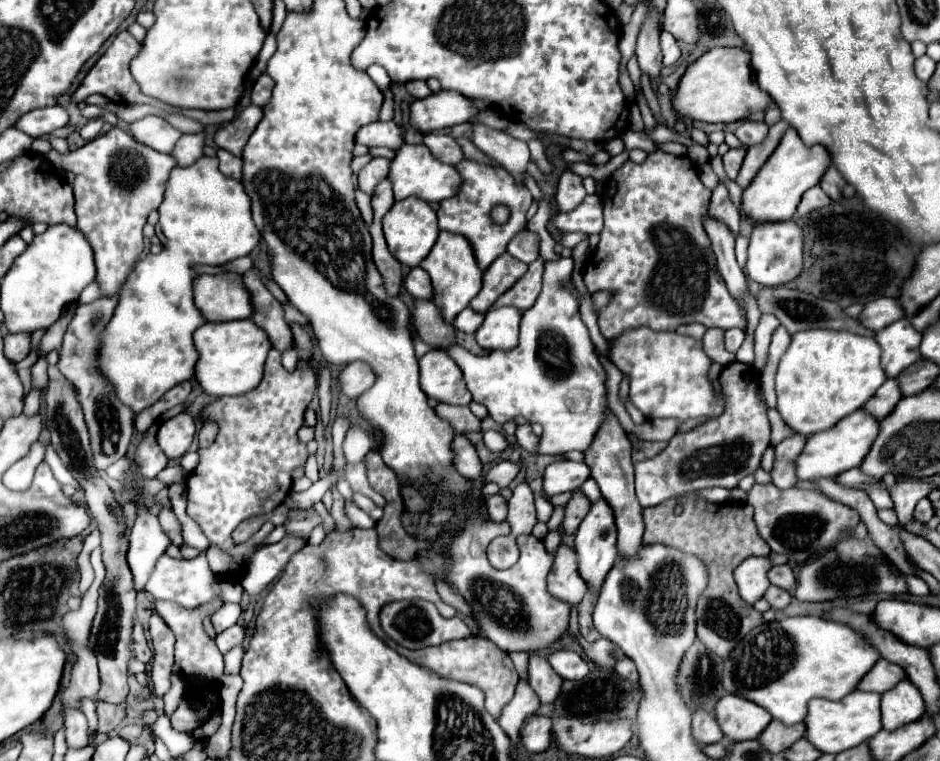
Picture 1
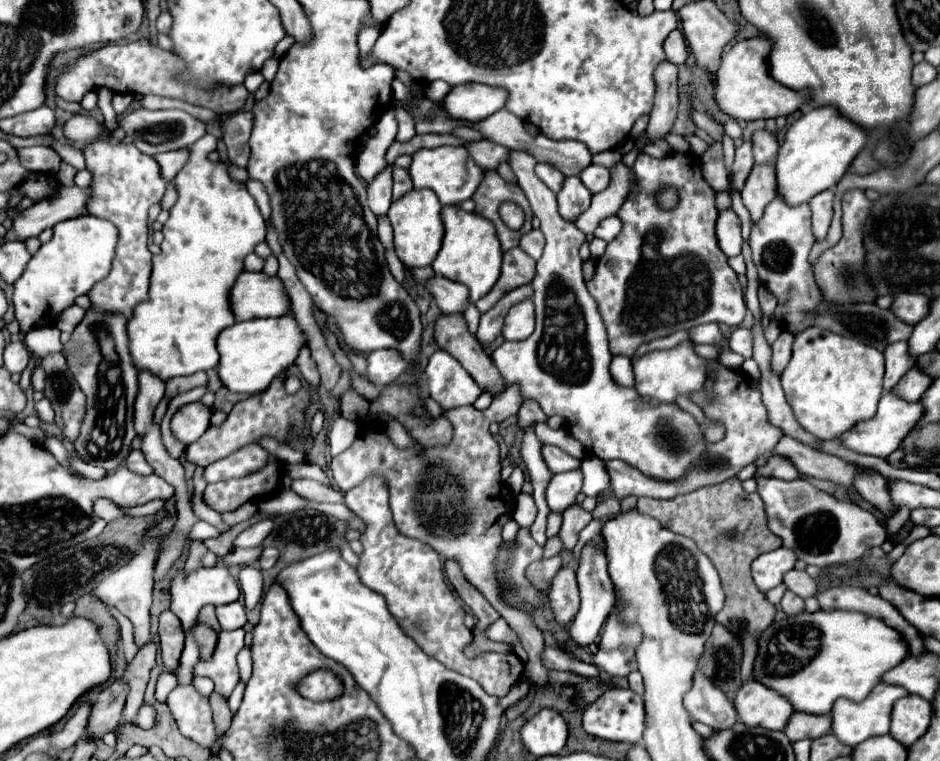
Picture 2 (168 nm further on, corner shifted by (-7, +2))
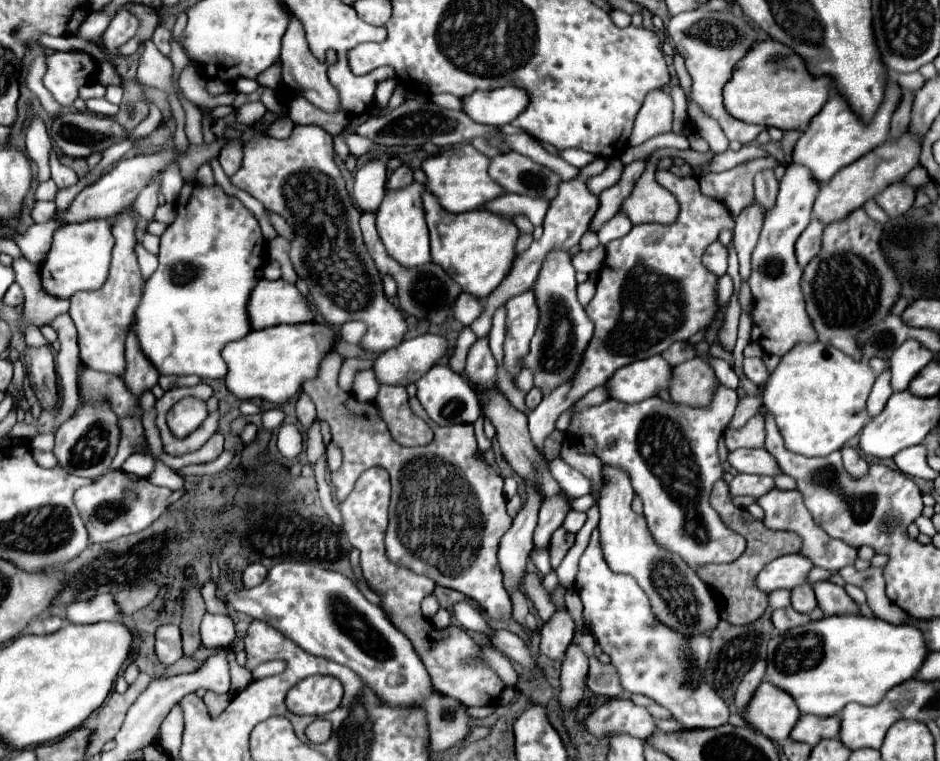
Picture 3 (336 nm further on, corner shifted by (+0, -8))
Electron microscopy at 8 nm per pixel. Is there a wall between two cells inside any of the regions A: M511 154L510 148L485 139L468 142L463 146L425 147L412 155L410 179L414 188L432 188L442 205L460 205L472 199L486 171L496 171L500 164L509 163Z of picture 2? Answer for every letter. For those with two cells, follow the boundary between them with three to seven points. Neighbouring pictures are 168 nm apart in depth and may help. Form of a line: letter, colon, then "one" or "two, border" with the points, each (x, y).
A: two, border (466, 145), (465, 147), (471, 157), (486, 170)

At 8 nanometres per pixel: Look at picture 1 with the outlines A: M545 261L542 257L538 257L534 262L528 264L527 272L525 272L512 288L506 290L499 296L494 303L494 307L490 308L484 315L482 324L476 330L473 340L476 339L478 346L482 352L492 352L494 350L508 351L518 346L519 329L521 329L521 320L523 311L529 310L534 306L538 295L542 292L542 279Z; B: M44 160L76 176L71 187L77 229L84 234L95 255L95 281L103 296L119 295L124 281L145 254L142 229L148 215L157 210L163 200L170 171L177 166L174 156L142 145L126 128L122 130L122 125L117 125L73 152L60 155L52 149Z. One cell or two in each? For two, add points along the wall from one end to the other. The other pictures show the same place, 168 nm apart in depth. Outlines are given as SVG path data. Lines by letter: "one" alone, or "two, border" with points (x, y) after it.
A: two, border (494, 307), (512, 305), (522, 311)
B: one

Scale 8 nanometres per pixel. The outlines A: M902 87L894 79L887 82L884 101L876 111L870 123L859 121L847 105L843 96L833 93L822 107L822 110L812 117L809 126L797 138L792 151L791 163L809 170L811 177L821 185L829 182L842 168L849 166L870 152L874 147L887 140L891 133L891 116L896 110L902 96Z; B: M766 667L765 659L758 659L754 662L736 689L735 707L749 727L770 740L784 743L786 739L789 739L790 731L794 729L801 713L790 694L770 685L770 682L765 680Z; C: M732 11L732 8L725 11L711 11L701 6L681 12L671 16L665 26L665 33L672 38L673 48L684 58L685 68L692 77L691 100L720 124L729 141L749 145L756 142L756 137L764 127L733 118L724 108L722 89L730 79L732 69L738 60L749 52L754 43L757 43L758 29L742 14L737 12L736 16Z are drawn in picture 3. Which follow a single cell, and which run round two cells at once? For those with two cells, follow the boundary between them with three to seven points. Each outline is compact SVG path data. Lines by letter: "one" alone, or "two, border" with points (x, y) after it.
A: one
B: two, border (764, 678), (752, 692), (744, 707), (738, 711)
C: one

